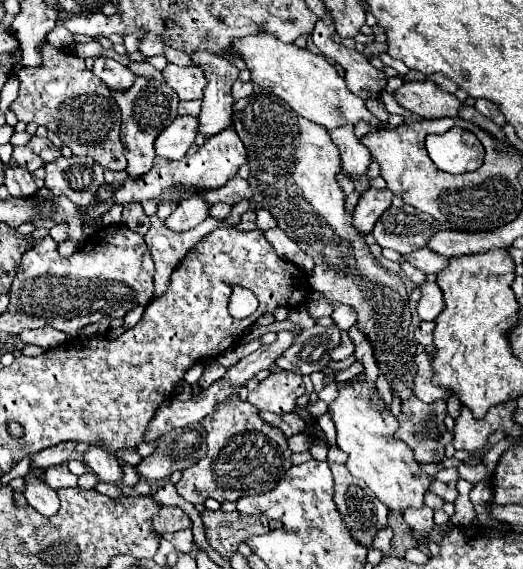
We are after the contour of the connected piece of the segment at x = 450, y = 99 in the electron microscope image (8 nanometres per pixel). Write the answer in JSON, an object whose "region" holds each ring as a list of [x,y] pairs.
{"region":[[[434,81],[422,83],[404,83],[400,89],[394,91],[394,99],[410,113],[420,115],[422,119],[436,119],[436,117],[456,117],[460,101],[456,95],[440,89]]]}

